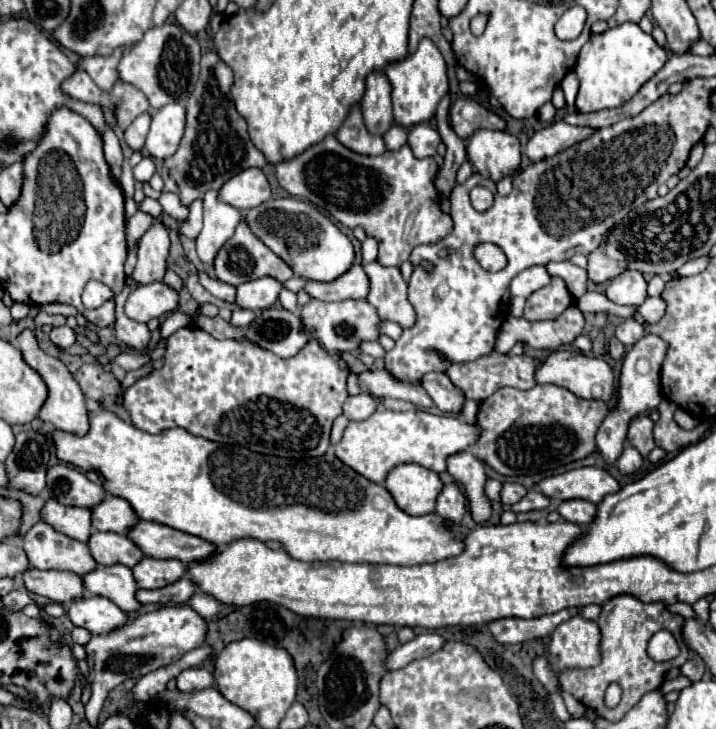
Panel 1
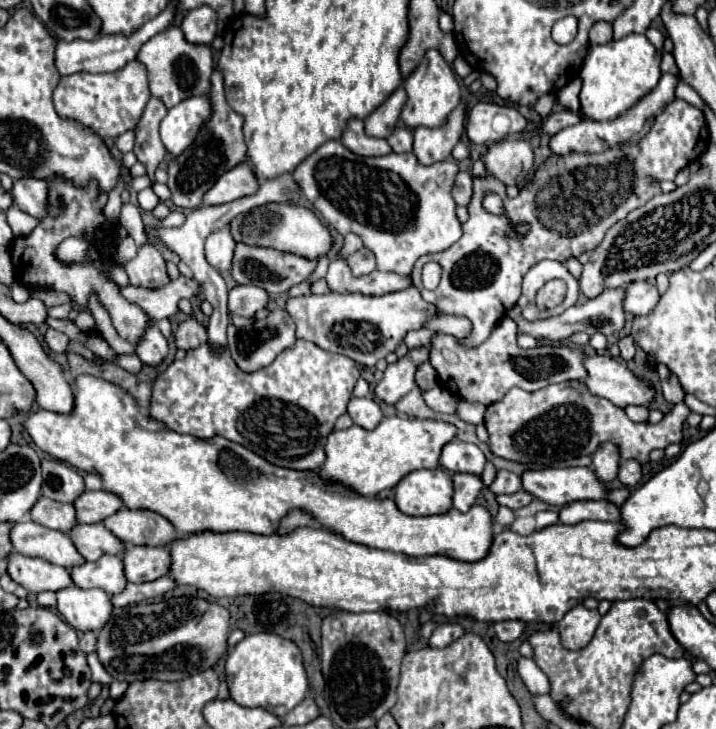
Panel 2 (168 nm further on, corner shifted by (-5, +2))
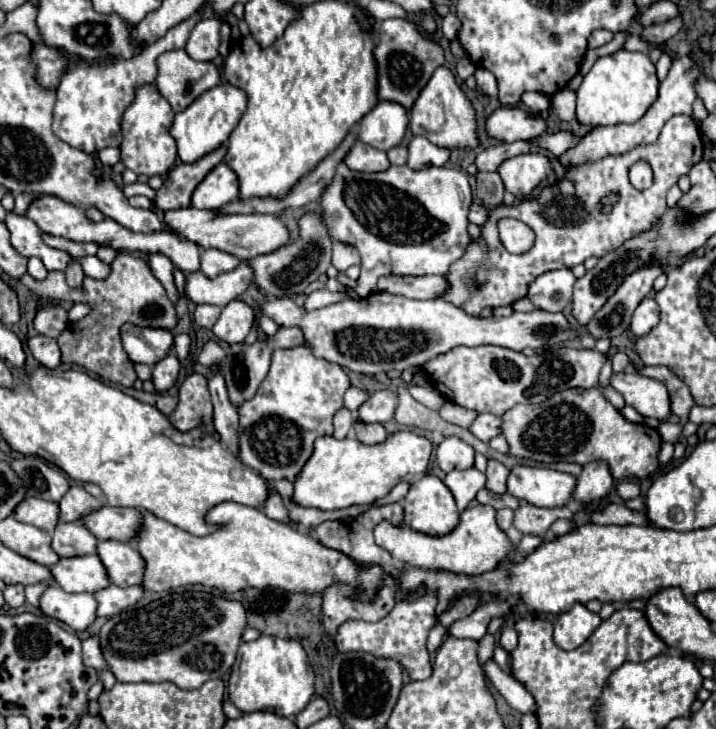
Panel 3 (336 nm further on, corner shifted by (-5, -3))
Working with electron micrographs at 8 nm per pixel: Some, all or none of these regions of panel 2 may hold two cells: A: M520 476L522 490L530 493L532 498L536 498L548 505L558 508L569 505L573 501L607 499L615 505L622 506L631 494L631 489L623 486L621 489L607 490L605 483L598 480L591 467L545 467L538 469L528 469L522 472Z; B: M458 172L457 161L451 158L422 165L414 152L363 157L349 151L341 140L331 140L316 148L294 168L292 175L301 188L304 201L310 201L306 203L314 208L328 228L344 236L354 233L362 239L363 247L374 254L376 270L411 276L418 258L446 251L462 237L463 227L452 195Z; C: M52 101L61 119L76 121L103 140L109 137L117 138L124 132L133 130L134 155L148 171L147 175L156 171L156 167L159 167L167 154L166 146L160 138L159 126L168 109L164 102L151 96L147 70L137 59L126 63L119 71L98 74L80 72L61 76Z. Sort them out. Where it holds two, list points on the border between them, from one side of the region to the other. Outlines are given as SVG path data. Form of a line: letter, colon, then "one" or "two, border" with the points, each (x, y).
A: one
B: one
C: two, border (150, 95), (141, 112), (133, 129)

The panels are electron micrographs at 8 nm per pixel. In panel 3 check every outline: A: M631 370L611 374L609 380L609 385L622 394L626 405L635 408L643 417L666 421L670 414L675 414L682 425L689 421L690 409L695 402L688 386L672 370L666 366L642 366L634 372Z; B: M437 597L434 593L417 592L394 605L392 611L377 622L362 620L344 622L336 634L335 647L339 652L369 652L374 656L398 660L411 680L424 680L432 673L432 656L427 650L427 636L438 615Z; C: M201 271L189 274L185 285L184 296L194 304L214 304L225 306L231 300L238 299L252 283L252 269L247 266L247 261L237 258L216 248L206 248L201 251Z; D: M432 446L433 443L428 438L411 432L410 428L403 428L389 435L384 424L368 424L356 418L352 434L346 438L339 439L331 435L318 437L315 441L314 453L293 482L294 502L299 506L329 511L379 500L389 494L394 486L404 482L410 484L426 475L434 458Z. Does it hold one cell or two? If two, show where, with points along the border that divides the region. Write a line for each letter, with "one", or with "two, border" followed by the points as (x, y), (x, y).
A: two, border (638, 369), (643, 375), (657, 379), (667, 389), (671, 413)
B: one
C: two, border (241, 261), (234, 269), (219, 273), (211, 278), (200, 271)
D: two, border (352, 434), (367, 444), (382, 441), (389, 435)

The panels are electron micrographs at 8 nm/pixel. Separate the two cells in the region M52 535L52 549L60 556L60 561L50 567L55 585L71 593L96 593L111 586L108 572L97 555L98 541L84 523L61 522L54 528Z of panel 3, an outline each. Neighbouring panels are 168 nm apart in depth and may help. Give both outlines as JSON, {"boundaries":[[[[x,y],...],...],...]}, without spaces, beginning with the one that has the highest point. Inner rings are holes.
{"boundaries":[[[[61,522],[54,528],[52,535],[52,549],[60,558],[73,556],[88,556],[97,554],[98,541],[84,523]]],[[[97,554],[60,558],[50,567],[50,572],[55,585],[71,593],[96,593],[112,584]]]]}

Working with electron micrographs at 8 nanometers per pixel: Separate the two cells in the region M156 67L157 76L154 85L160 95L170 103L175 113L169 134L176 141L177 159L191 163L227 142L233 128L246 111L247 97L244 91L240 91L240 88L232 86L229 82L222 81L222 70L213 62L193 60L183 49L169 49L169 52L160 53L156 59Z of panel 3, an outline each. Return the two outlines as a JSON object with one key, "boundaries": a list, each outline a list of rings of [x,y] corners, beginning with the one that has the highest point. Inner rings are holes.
{"boundaries":[[[[169,49],[160,53],[156,59],[157,76],[154,82],[156,89],[163,96],[174,113],[182,112],[204,92],[215,88],[222,82],[222,70],[211,61],[193,60],[183,49]]],[[[222,81],[215,88],[204,92],[204,95],[198,96],[185,110],[175,113],[169,134],[176,141],[177,159],[191,163],[227,142],[246,107],[247,97],[244,91],[240,91],[240,88],[232,86],[229,82]]]]}

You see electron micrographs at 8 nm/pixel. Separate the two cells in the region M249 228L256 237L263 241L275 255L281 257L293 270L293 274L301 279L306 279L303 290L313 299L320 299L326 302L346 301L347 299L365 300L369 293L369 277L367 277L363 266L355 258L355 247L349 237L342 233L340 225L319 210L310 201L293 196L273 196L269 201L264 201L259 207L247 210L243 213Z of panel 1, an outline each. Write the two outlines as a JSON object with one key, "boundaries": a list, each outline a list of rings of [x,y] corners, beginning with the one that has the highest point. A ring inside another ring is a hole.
{"boundaries":[[[[273,196],[272,199],[264,201],[259,207],[244,212],[243,218],[247,220],[252,233],[255,233],[255,236],[259,237],[275,255],[281,257],[291,267],[295,276],[306,279],[306,281],[333,282],[335,278],[347,273],[356,261],[355,247],[353,247],[349,237],[342,233],[340,225],[322,210],[319,210],[315,204],[311,204],[310,201],[293,196],[282,198]]],[[[355,261],[351,269],[333,282],[307,281],[303,290],[313,299],[326,302],[346,301],[347,299],[365,300],[369,293],[369,277],[363,266]]]]}

